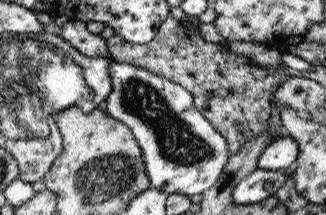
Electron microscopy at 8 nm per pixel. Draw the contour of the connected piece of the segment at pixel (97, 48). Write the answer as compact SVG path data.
M64 18L59 25L60 37L63 38L72 48L75 48L84 56L101 56L111 58L106 41L100 35L89 33L85 23L79 20L69 20Z

